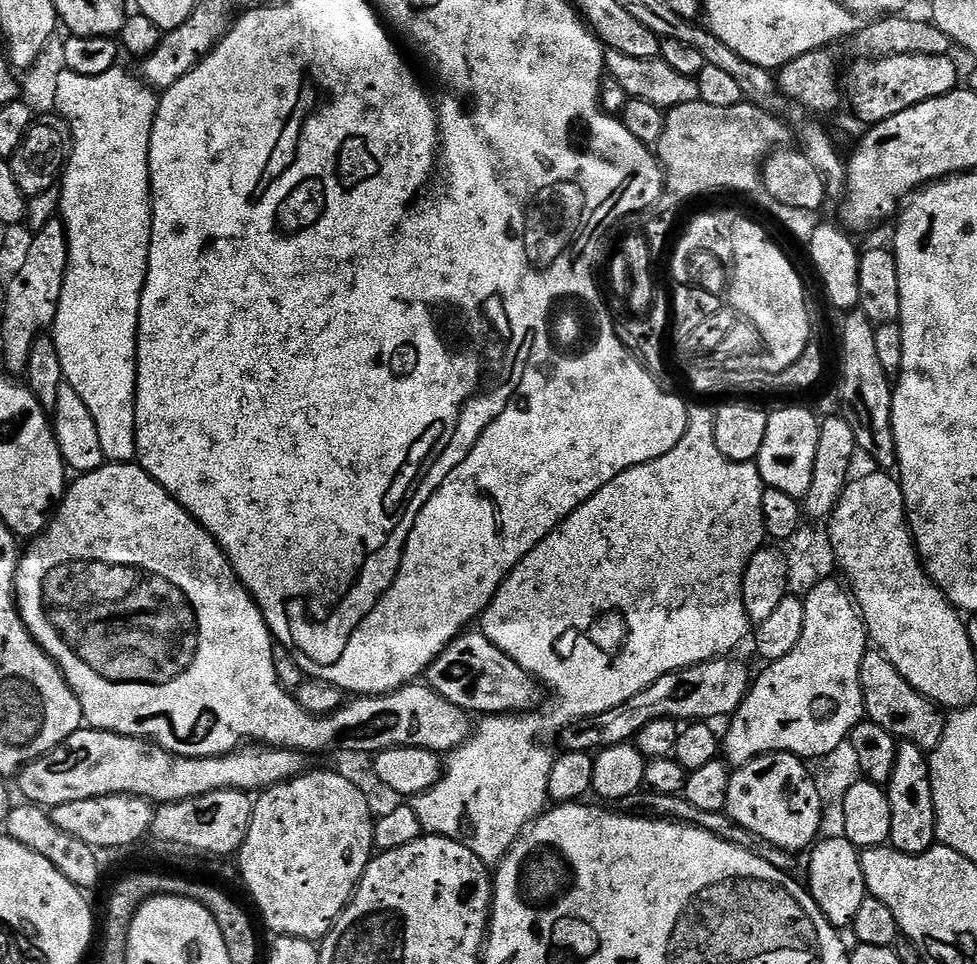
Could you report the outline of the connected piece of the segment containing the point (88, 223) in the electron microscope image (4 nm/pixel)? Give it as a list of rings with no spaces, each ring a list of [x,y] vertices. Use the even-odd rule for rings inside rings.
[[[117,66],[104,74],[82,76],[64,70],[53,84],[54,109],[69,134],[69,156],[61,176],[58,216],[67,232],[68,264],[64,275],[64,285],[60,301],[56,307],[56,318],[52,321],[50,335],[57,346],[58,359],[61,362],[63,383],[73,388],[98,430],[102,454],[105,461],[114,464],[127,464],[136,460],[136,335],[138,334],[138,318],[140,317],[140,295],[144,289],[145,276],[148,273],[149,246],[152,241],[152,204],[149,186],[149,144],[152,137],[153,118],[159,104],[157,95],[146,87],[139,79],[133,78]]]

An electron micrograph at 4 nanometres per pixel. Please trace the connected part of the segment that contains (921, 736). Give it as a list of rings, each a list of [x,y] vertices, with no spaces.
[[[869,650],[862,658],[860,681],[864,695],[864,711],[871,723],[882,726],[882,730],[895,736],[897,741],[925,750],[938,746],[944,733],[945,713],[921,692],[914,690],[914,686],[910,686],[910,682],[906,682],[906,678],[898,674],[896,667],[879,650]]]

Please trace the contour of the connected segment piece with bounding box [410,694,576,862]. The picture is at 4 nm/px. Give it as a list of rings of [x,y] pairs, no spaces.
[[[560,694],[555,696],[552,707],[545,710],[483,717],[468,739],[447,753],[438,783],[423,794],[413,797],[410,802],[416,816],[424,816],[421,826],[425,833],[458,841],[485,862],[491,860],[490,858],[499,862],[509,852],[510,846],[545,811],[548,804],[549,778],[556,756],[539,740],[548,740],[554,734],[559,735],[576,722],[573,706],[564,704],[564,698]]]

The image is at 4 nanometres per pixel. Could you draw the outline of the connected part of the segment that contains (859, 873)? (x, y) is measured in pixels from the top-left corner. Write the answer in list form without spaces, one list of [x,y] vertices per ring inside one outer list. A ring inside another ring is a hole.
[[[842,834],[823,837],[813,845],[809,853],[808,880],[806,886],[823,916],[837,930],[851,927],[855,914],[867,896],[865,874],[861,868],[860,850]]]

